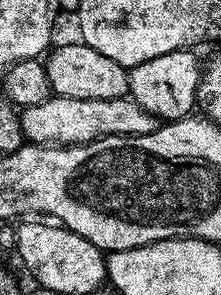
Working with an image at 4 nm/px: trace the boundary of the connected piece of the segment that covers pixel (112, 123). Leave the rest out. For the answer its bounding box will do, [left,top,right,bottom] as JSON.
[20,94,158,144]

